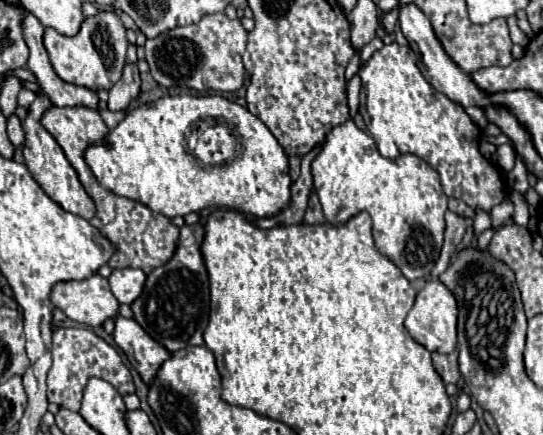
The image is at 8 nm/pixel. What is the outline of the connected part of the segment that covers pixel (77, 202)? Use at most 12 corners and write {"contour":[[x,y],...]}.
{"contour":[[38,94],[22,124],[24,162],[66,212],[90,220],[92,198],[60,144],[42,128]]}

